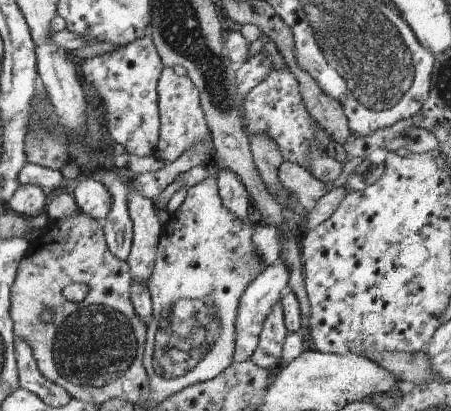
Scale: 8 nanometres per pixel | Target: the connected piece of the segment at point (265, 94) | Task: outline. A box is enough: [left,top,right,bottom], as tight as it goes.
[241,70,322,171]

